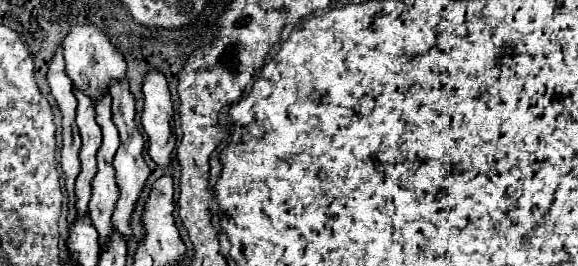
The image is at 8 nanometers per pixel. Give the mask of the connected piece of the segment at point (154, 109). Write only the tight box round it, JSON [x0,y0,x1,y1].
[141,70,175,168]

